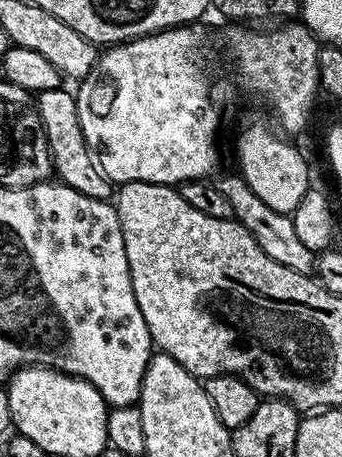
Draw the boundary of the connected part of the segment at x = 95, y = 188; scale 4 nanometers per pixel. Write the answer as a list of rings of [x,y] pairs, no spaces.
[[[65,87],[44,89],[41,93],[36,94],[35,108],[37,118],[41,121],[41,130],[45,132],[45,143],[49,150],[52,168],[61,176],[58,178],[75,191],[79,191],[91,199],[106,200],[111,193],[111,183],[102,175],[94,154],[83,139],[83,133],[79,127],[76,96],[70,90],[68,93]]]

